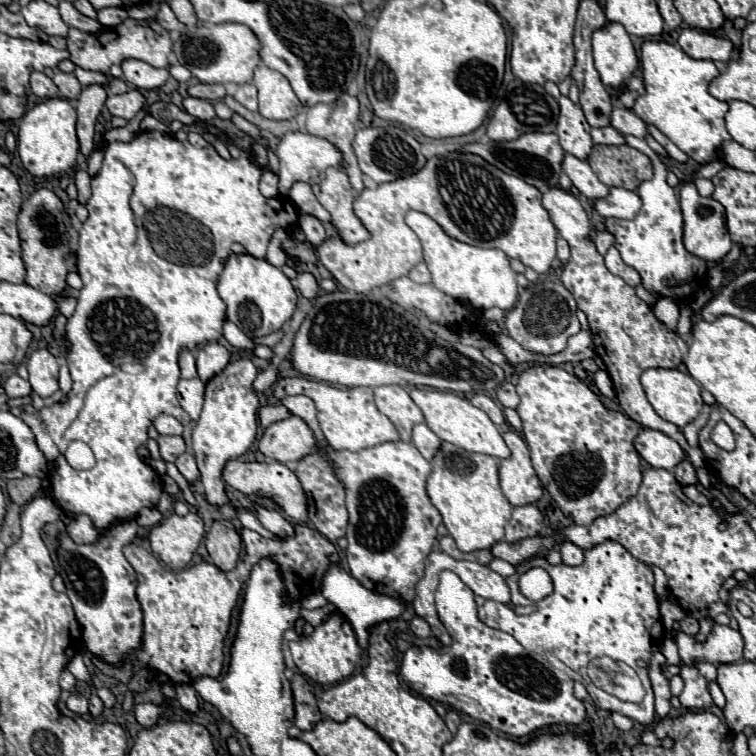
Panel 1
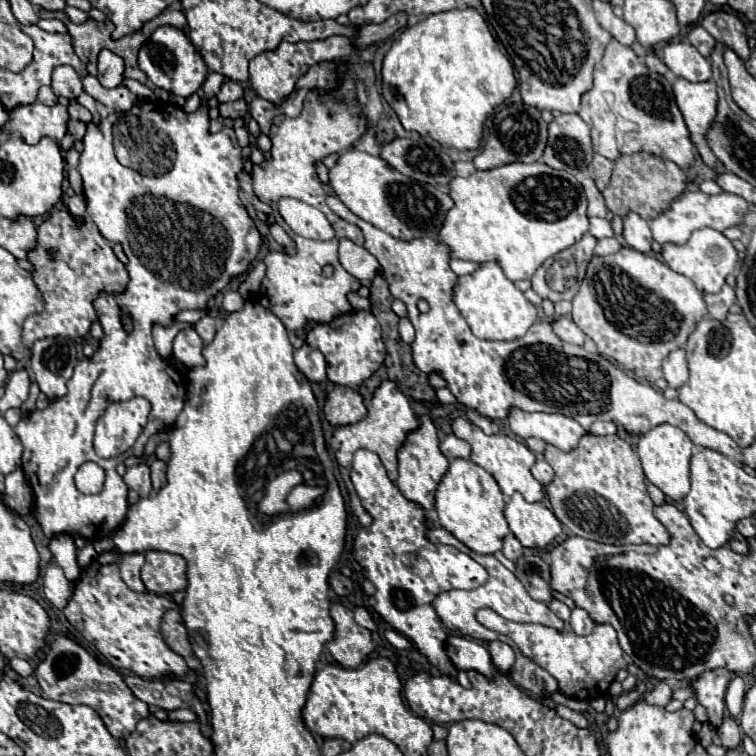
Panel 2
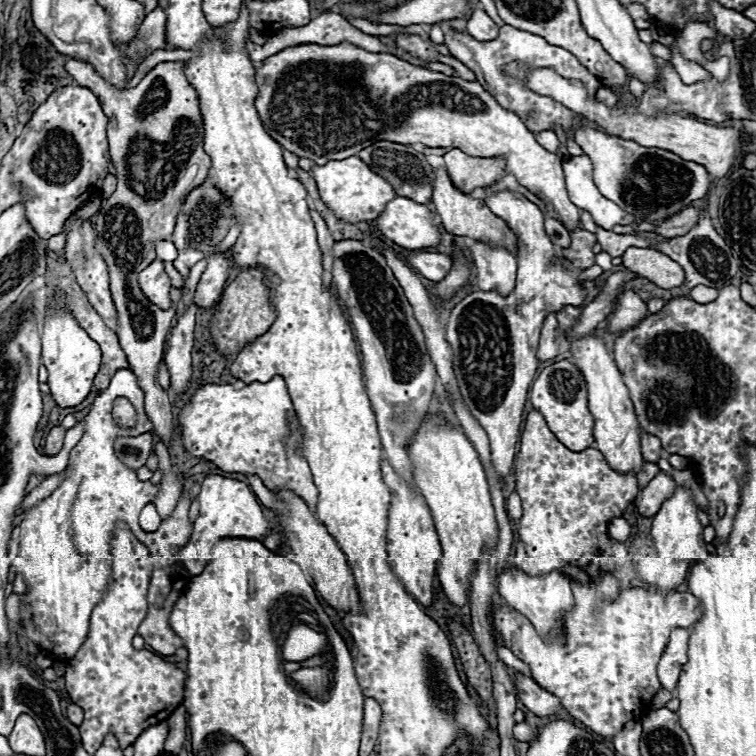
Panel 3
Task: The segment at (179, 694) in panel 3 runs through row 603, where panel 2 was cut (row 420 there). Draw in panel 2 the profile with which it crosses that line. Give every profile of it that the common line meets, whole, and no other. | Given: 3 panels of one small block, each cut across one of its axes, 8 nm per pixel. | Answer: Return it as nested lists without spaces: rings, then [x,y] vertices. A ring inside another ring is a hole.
[[[136,396],[126,402],[114,402],[96,424],[94,450],[100,458],[114,458],[134,446],[150,414],[150,402]]]

